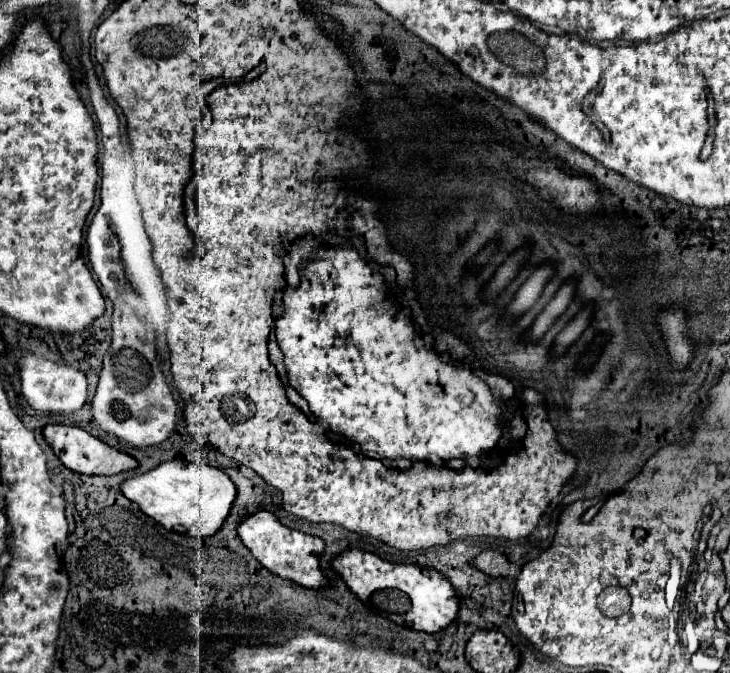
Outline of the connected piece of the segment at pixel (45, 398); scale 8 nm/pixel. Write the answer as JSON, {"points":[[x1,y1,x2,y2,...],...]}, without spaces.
{"points":[[22,354,20,360,20,378,22,378,22,394,26,402,36,412,56,412,68,414,83,408,87,399,87,378,76,368,60,368,54,362,38,360,32,354]]}

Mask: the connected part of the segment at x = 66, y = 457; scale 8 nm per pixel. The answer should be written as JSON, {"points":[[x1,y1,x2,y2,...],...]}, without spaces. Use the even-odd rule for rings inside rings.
{"points":[[52,424,44,428,44,440,50,444,50,448,54,450,54,454,60,458,60,462,70,468,72,472,78,474,92,474,92,476,112,476,118,472,128,472,134,470,138,466,138,462,124,452,118,452,116,448,104,444,102,440,90,436,88,432,84,432,78,426,60,426,60,424]]}

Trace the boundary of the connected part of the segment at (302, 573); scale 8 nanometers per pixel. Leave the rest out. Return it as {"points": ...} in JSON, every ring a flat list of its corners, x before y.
{"points":[[258,510,256,514,248,516,240,524,238,532,240,532,240,538,246,544,246,548,252,550,256,560,264,568,268,568,272,574,278,574,280,578,296,582,304,588,320,590,320,588,330,586,330,580,320,570,320,554,324,552,324,540,322,538,308,536,308,534,302,534,298,530,290,530,290,528,282,526,276,520,276,516,268,510]]}

